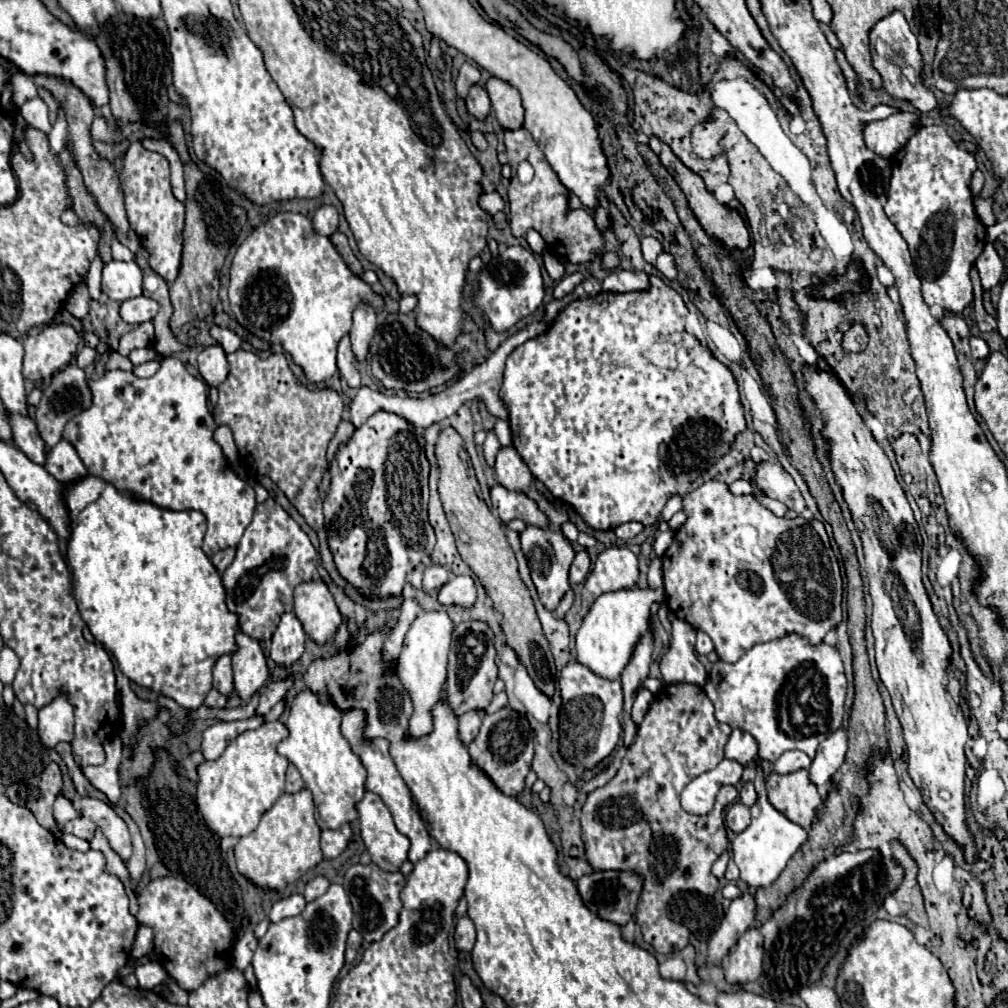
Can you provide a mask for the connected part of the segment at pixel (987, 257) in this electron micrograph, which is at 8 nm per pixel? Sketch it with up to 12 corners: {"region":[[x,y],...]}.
{"region":[[992,243],[976,259],[982,289],[1000,283],[1004,263]]}

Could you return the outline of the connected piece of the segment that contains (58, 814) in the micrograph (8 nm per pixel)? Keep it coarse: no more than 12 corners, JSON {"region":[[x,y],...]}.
{"region":[[58,795],[54,817],[62,827],[66,821],[80,817],[70,799]]}

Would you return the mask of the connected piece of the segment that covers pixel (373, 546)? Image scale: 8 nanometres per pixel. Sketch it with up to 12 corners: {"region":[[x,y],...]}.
{"region":[[378,411],[324,501],[340,575],[400,595],[436,543],[416,427]]}

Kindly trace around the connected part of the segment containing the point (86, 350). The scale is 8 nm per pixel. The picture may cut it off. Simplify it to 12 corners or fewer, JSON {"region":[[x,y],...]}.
{"region":[[82,347],[76,365],[84,369],[98,357],[96,349]]}

